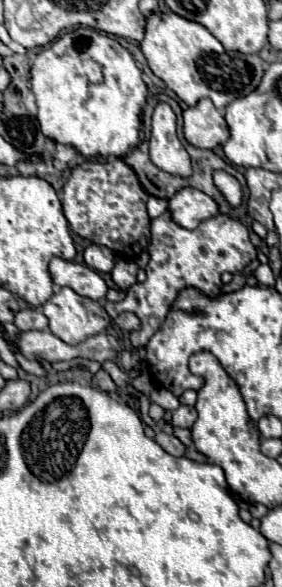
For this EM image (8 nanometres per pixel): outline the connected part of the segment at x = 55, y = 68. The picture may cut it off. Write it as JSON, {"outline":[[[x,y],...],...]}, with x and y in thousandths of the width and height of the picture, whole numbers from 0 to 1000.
{"outline":[[[316,46],[230,56],[152,83],[110,114],[145,223],[195,240],[252,244],[301,267],[450,264],[493,247],[500,189],[528,158],[504,128],[465,90],[372,56]]]}

